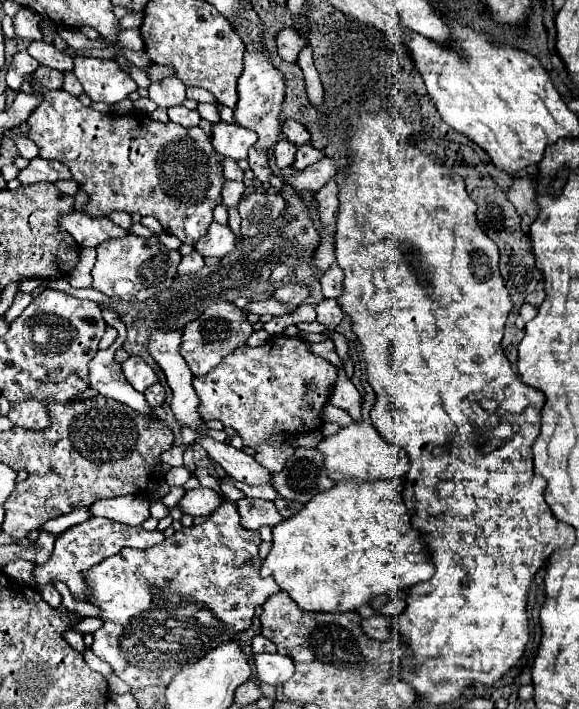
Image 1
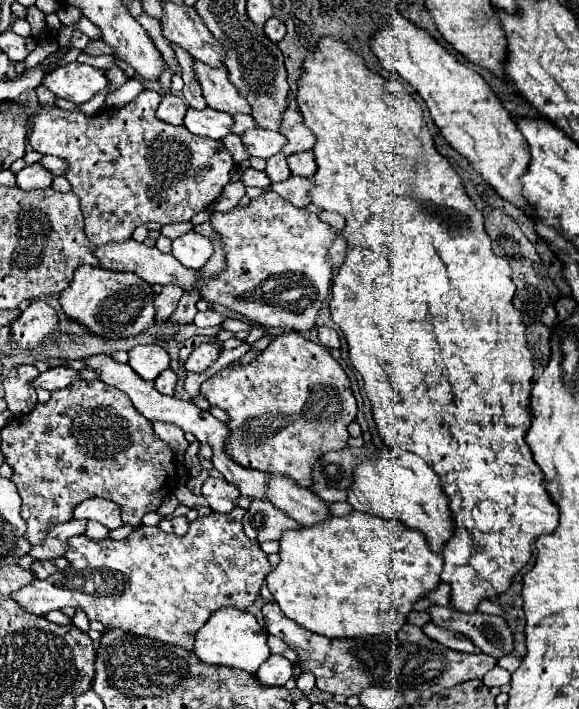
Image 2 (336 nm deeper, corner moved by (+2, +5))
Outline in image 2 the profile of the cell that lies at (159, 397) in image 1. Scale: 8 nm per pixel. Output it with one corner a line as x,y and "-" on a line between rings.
167,369
165,373
161,373
161,377
157,377
155,389
157,389
159,393
163,393
163,395
173,395
175,383
177,383
177,373
171,371
171,369

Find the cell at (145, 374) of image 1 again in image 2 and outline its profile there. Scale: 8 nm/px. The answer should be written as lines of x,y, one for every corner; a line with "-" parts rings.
137,345
129,351
129,365
139,377
153,381
161,371
169,369
169,355
159,345

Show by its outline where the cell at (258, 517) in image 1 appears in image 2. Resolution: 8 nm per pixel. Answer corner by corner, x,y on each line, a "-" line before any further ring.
251,501
251,507
247,509
247,513
243,517
245,535
259,543
279,541
283,529
299,529
299,527
301,525
287,515
283,521
283,511
267,501

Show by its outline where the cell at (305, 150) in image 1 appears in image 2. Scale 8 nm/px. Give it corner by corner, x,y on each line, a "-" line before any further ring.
303,151
303,153
289,155
287,157
287,163
289,163
291,173
293,175
301,175
301,177
313,177
315,175
315,169
317,169
315,157
313,157
311,151

